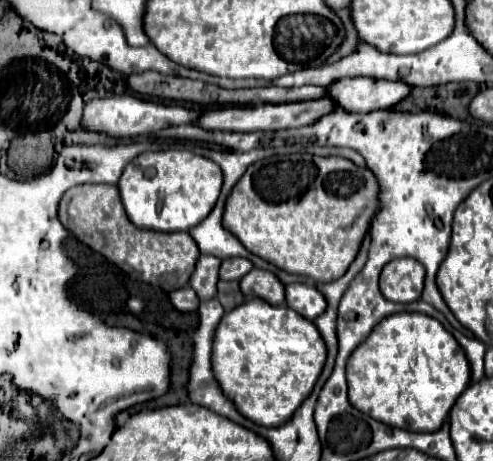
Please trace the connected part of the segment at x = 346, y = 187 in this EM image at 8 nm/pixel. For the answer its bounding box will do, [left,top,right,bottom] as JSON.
[223,153,379,283]

